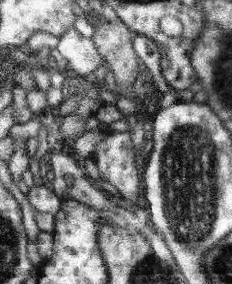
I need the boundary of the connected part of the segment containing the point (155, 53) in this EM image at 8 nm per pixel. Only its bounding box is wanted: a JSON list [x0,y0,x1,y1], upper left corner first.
[133,35,178,103]

